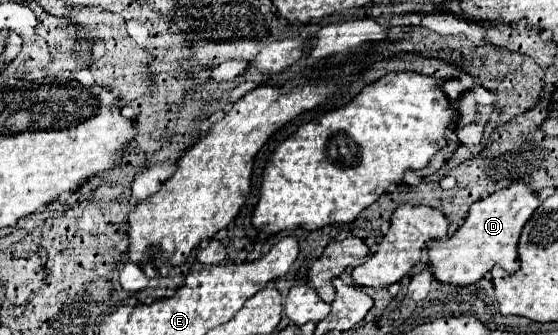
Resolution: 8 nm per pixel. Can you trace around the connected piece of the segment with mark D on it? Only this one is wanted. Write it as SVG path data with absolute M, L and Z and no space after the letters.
M515 181L515 185L491 193L487 199L475 201L469 209L469 217L453 237L433 239L427 243L429 265L433 267L435 279L453 285L471 285L489 273L493 265L501 265L507 273L515 273L521 265L517 253L521 229L539 205L541 199L523 181Z

